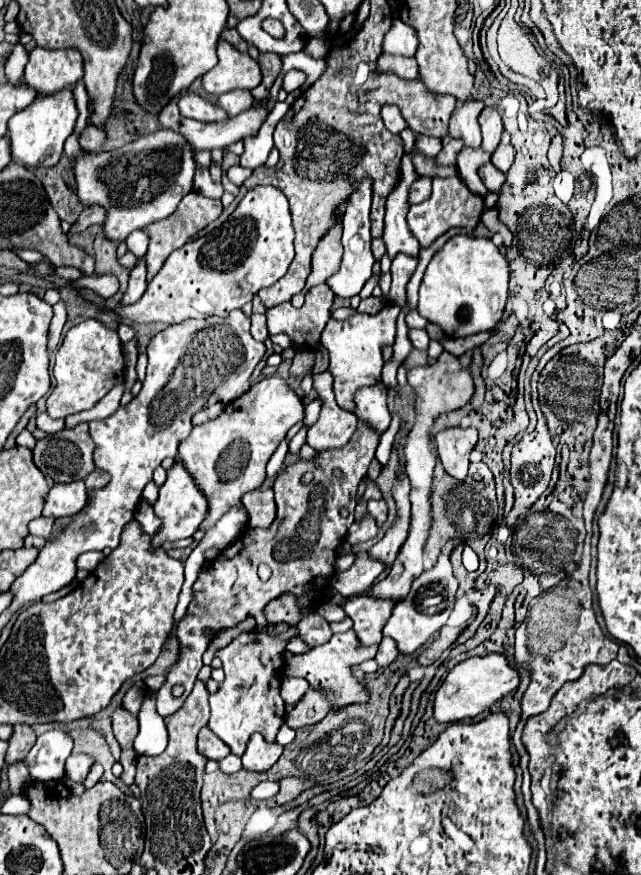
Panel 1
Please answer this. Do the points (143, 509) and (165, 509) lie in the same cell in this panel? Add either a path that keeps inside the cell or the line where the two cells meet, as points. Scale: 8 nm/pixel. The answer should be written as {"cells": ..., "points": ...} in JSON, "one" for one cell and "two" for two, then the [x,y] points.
{"cells":"two","points":[[151,538],[154,538],[154,535],[158,533],[161,527],[160,518],[154,513],[153,506]]}

